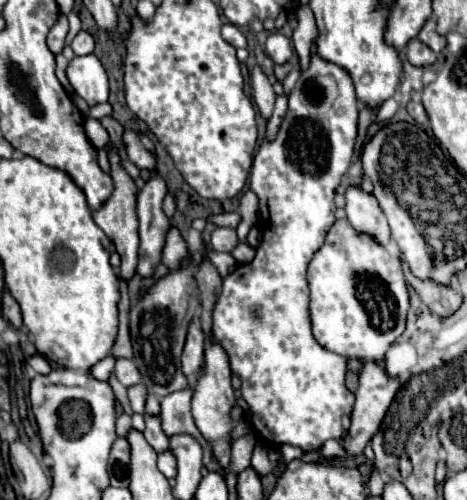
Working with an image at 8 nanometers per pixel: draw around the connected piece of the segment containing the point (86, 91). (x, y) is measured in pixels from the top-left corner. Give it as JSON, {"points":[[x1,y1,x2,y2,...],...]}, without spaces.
{"points":[[75,56,67,66,67,78,75,92,87,100,89,106,99,102,107,102,109,96,109,82,105,68,97,60,97,56]]}

